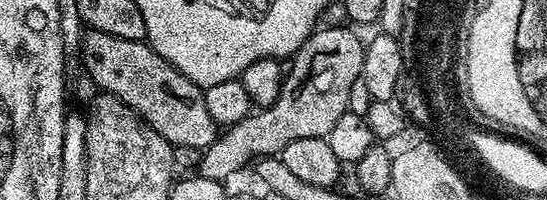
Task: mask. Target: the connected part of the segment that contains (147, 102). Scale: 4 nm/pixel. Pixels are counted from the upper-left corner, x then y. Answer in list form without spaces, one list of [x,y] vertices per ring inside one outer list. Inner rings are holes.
[[[87,29],[81,38],[81,50],[82,66],[86,69],[87,76],[99,86],[97,89],[103,94],[120,99],[128,108],[132,108],[151,128],[160,132],[160,136],[164,136],[164,140],[168,140],[171,146],[203,151],[218,139],[220,127],[208,114],[208,107],[204,104],[202,95],[203,87],[192,84],[188,76],[170,66],[168,60],[161,58],[145,41],[120,40],[116,36],[108,36],[108,32]]]

